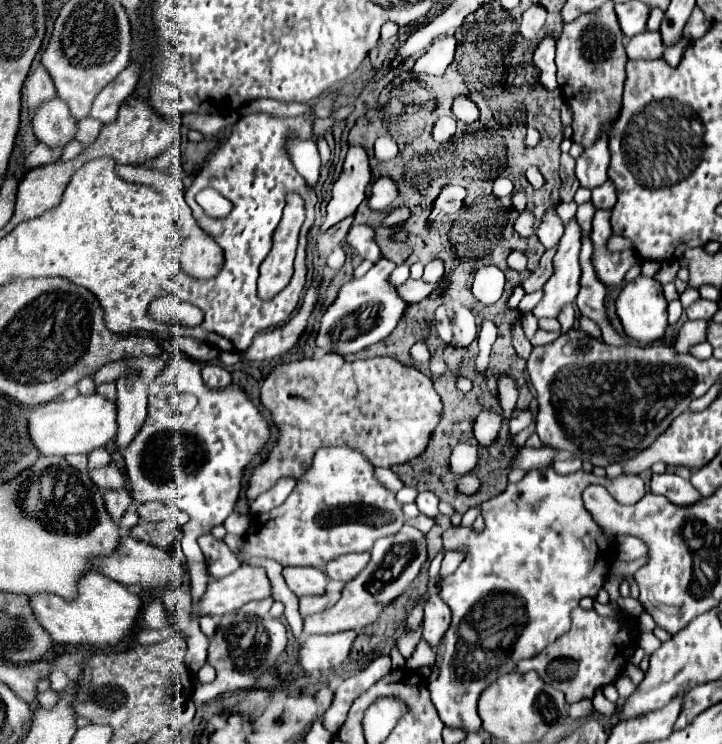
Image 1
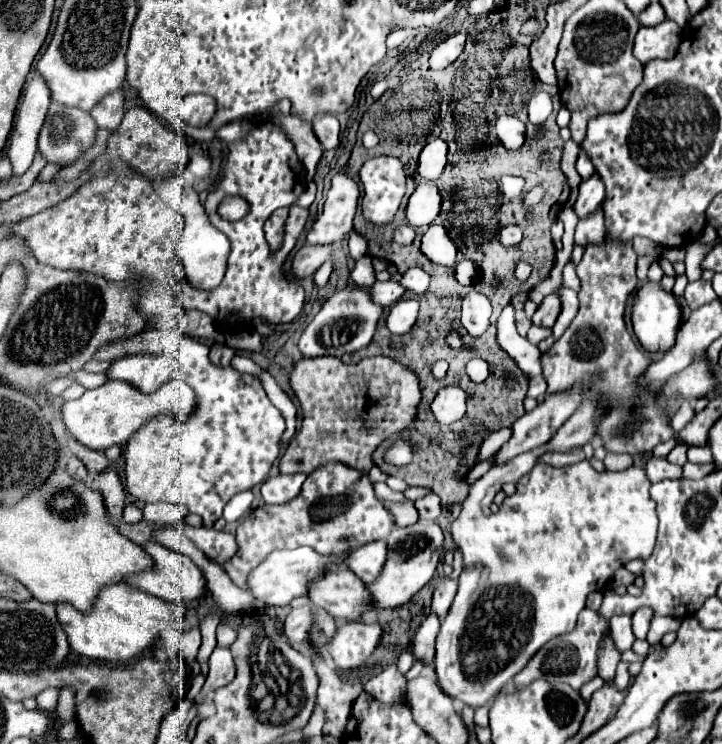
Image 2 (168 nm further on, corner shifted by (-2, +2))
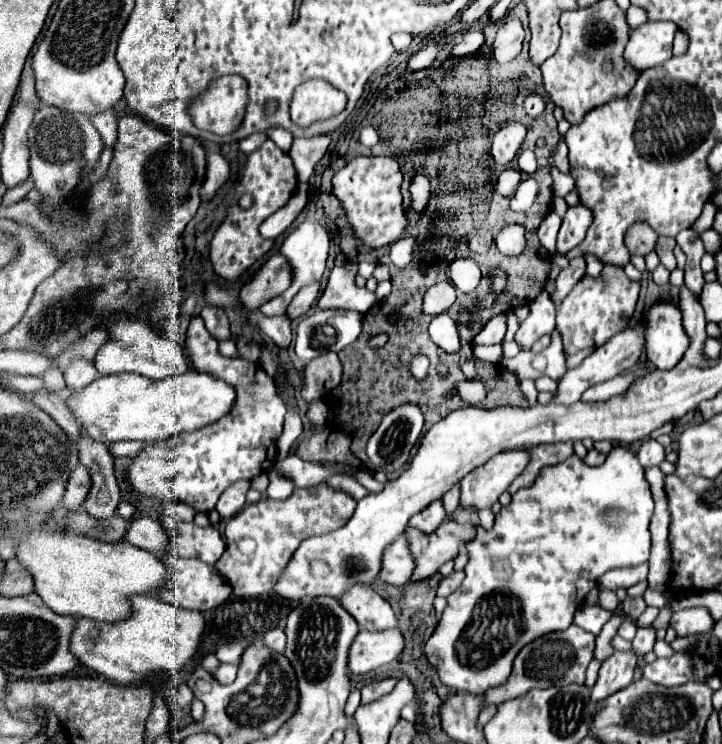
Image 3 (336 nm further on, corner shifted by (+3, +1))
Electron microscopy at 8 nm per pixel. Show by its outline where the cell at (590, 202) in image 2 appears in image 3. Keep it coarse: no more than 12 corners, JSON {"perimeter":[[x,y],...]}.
{"perimeter":[[583,203],[569,207],[559,229],[557,251],[581,245],[593,215]]}

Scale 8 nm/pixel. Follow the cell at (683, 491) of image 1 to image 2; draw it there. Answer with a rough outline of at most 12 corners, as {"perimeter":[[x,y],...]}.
{"perimeter":[[650,456],[646,474],[652,482],[682,478],[682,466]]}

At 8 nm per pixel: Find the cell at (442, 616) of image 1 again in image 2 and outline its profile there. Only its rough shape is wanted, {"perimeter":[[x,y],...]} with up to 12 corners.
{"perimeter":[[444,578],[434,590],[432,610],[442,620],[456,596],[458,580]]}

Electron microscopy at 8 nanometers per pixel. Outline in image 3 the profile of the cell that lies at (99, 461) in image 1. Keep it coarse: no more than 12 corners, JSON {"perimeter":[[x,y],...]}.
{"perimeter":[[137,441],[113,443],[113,457],[135,457],[149,443]]}

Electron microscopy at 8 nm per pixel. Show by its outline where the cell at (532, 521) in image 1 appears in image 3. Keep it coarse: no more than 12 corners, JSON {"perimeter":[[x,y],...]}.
{"perimeter":[[633,453],[543,467],[467,541],[425,643],[481,695],[649,561]]}

